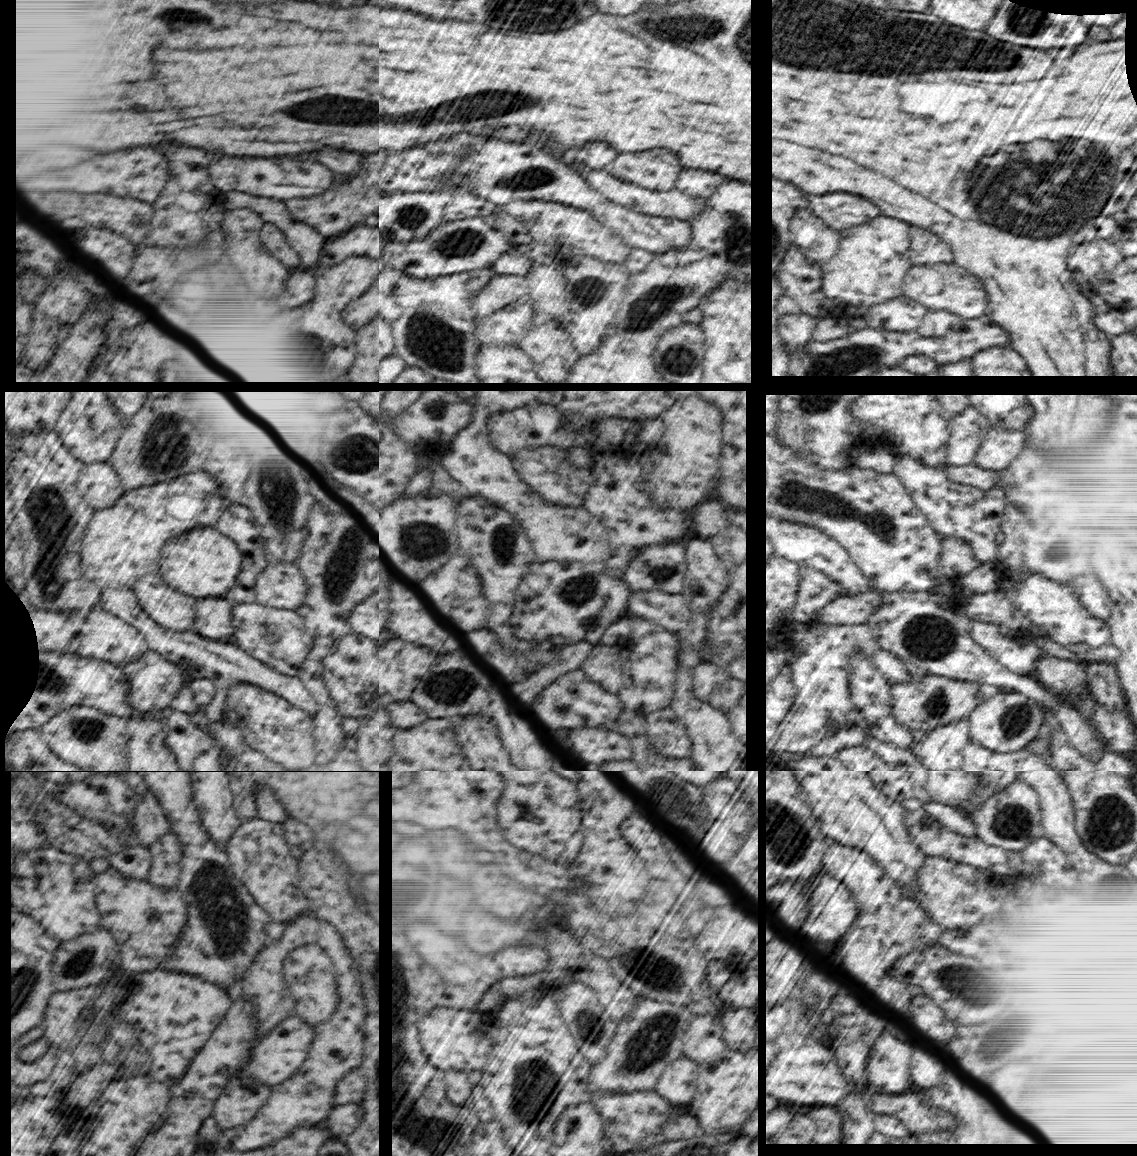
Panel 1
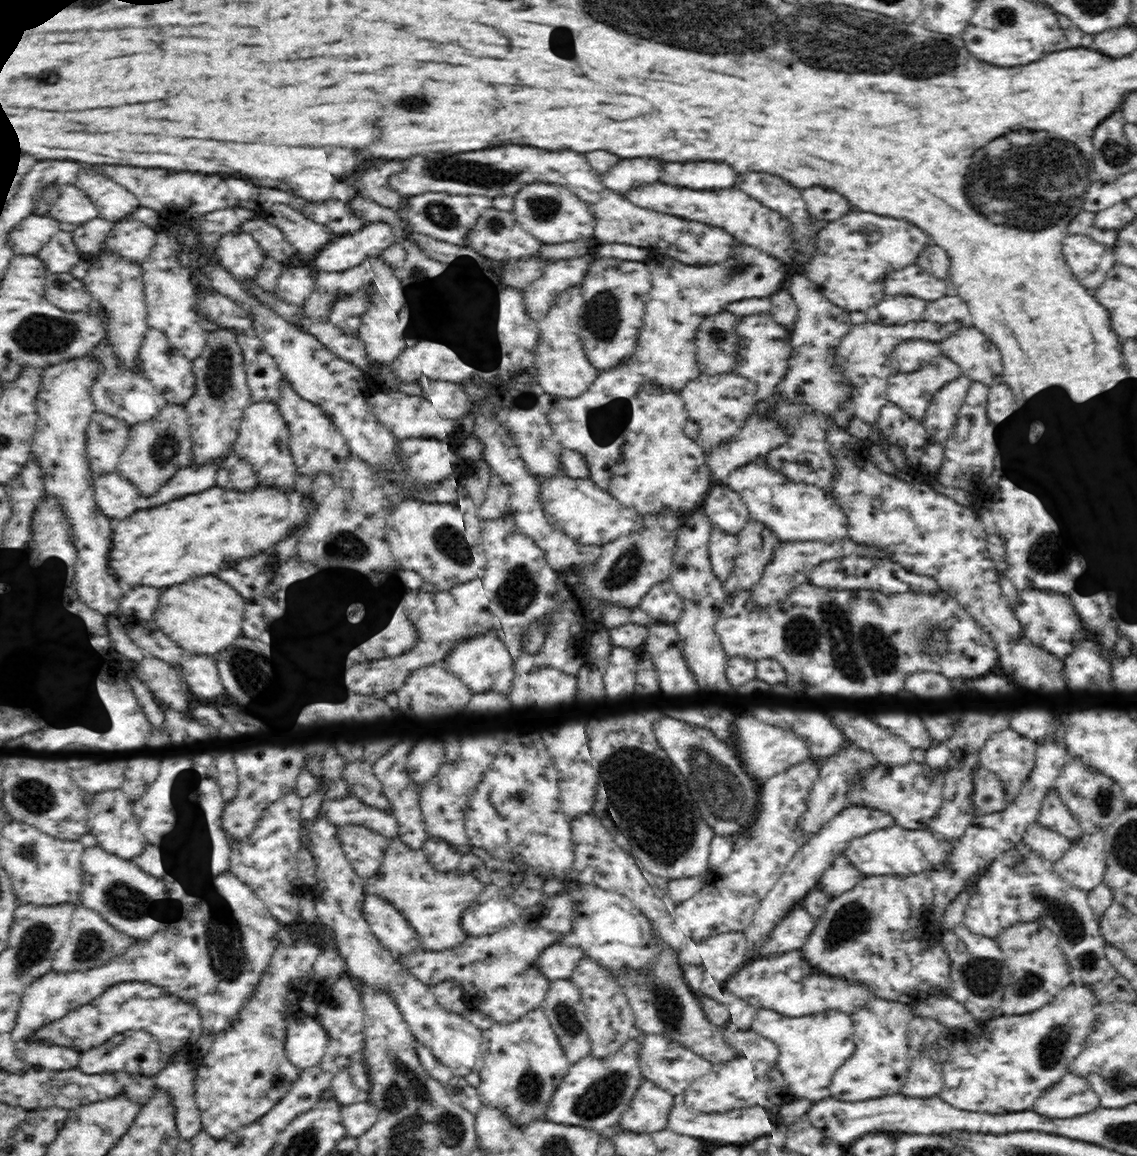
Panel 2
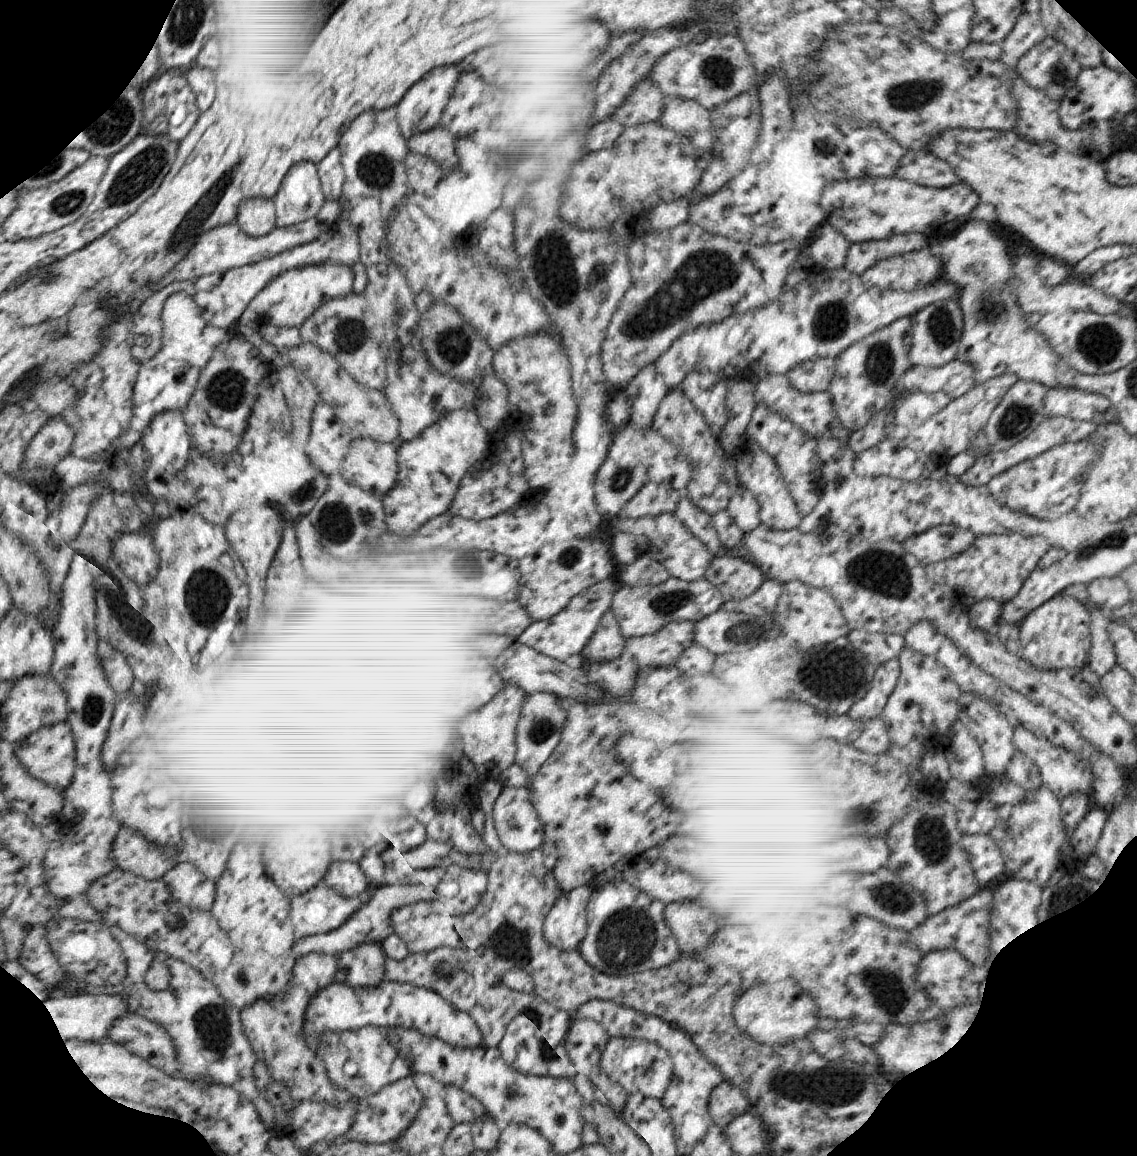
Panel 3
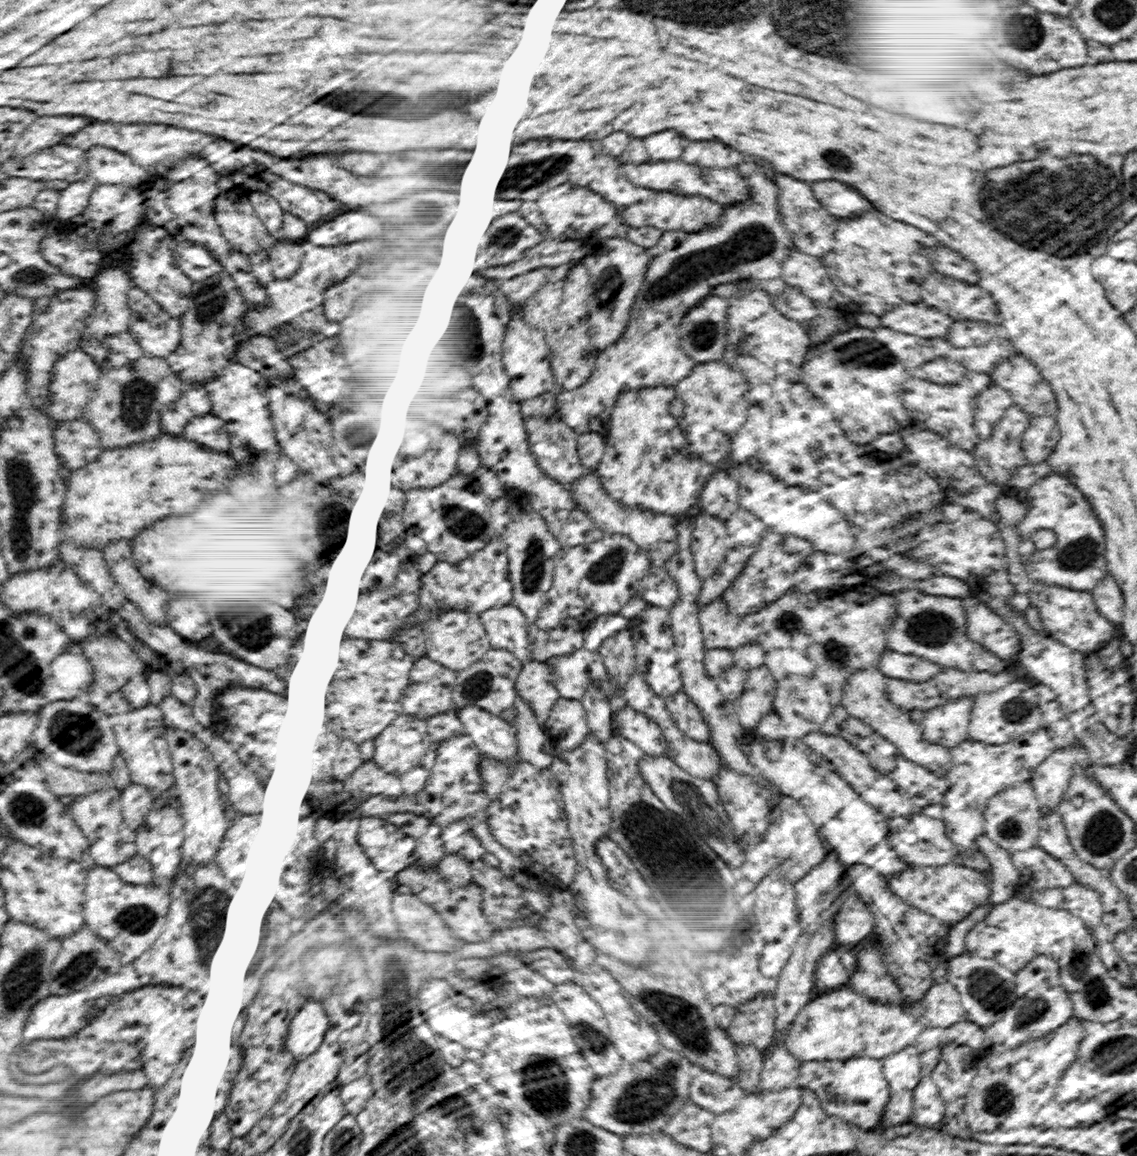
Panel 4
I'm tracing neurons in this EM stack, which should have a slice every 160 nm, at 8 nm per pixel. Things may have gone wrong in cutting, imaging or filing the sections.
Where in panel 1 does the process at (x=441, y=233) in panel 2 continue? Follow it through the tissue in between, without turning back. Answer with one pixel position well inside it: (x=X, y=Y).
(x=416, y=213)

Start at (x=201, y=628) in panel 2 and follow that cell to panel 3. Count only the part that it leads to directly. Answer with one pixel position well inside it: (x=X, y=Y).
(x=296, y=857)

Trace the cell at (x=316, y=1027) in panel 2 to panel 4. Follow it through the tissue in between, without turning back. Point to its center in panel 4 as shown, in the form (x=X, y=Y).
(x=308, y=1029)

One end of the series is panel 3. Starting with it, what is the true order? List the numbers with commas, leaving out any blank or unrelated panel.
3, 1, 4, 2

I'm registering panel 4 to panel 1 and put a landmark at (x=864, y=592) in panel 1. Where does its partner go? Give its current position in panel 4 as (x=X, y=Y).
(x=861, y=579)

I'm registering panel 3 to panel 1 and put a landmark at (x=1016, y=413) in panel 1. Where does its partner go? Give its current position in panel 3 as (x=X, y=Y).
(x=718, y=70)

